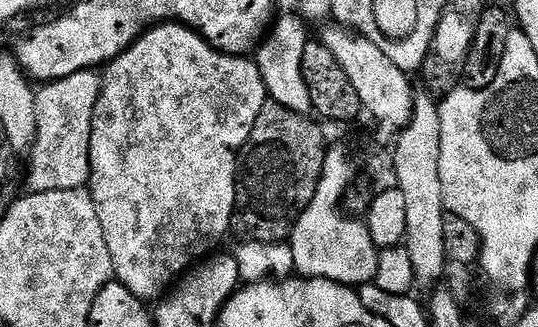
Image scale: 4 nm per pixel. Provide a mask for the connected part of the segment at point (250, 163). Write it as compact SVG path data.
M272 100L266 101L263 112L259 112L255 128L251 128L251 136L239 154L238 207L235 211L236 229L246 230L254 243L284 243L292 235L293 223L311 204L323 176L327 153L325 134L320 126L322 123L317 122Z

